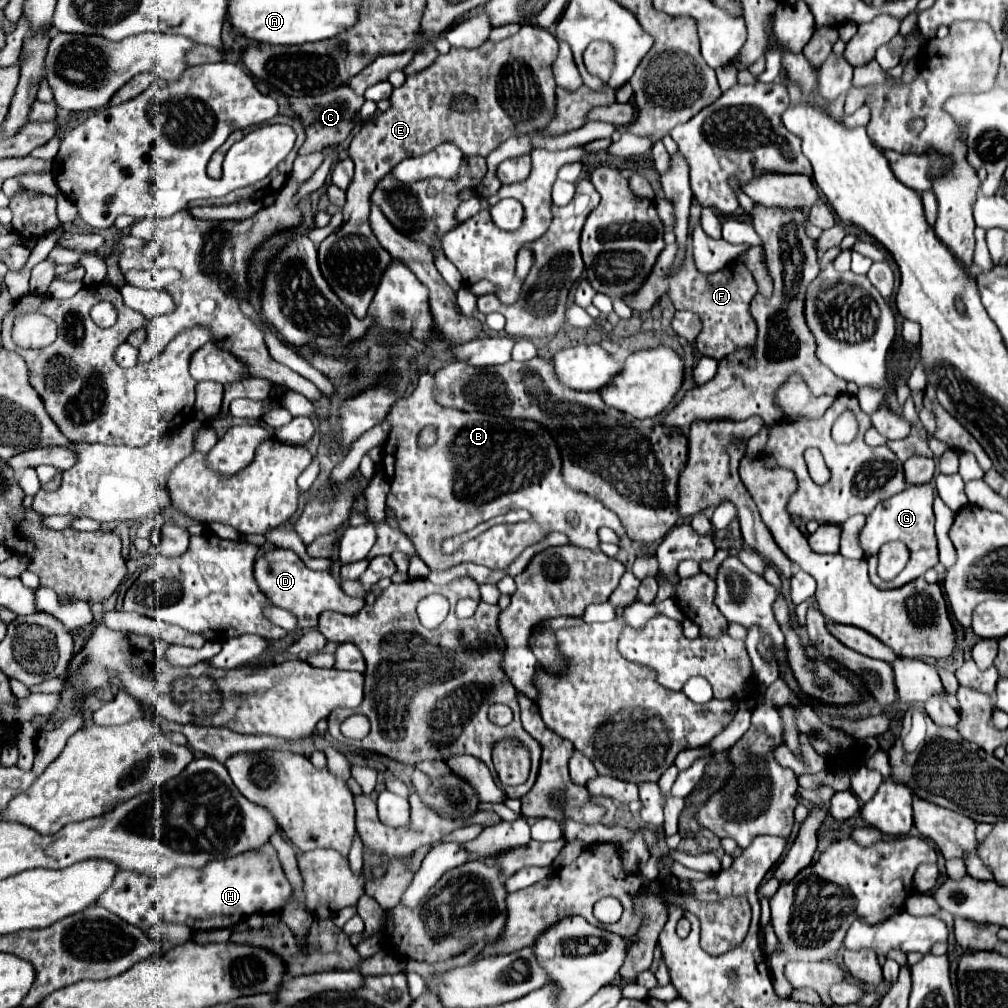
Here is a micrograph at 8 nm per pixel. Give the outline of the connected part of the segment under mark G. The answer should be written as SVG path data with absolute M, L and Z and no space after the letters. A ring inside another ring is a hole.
M922 484L922 486L908 486L906 490L902 490L900 494L880 502L868 516L866 516L866 524L858 534L860 546L864 550L864 558L868 562L868 570L870 570L870 580L876 588L880 590L894 590L900 588L904 584L908 584L910 580L916 580L918 576L922 576L928 568L938 564L938 548L936 548L936 536L934 536L934 512L932 512L932 500L934 500L934 490L930 484ZM890 540L902 540L908 548L910 548L910 560L906 564L906 568L890 582L884 582L878 578L876 574L876 562L878 562L878 550L882 544L890 542Z

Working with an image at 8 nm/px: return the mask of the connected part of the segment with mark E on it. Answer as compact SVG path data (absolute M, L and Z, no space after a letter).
M528 26L518 30L514 36L490 42L486 40L482 46L468 50L468 48L450 48L448 54L438 56L432 66L418 74L410 74L406 82L400 88L394 88L390 96L390 108L386 112L378 112L376 116L370 116L368 122L360 128L360 132L354 136L350 148L349 157L356 164L356 174L346 190L346 204L344 204L344 222L342 226L332 232L320 246L318 246L318 262L324 278L332 286L332 290L344 300L358 318L364 318L372 298L374 290L378 288L378 282L382 274L386 272L386 266L390 266L392 256L382 250L382 246L376 242L374 232L370 230L370 196L376 188L376 184L402 160L420 156L436 148L438 144L452 142L456 144L466 156L488 156L500 142L514 136L526 136L550 122L550 114L554 110L554 90L556 82L552 76L552 62L558 54L558 40L548 30L538 26Z

